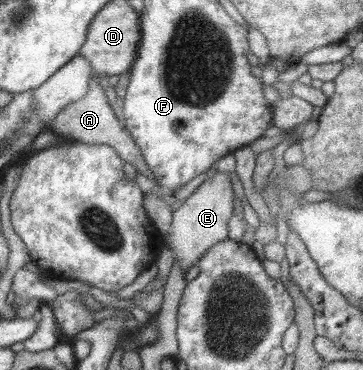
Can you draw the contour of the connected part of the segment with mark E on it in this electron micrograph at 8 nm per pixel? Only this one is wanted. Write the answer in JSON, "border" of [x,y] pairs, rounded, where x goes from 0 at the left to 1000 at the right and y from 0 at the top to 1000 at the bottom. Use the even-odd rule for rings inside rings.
{"border":[[[595,459],[501,549],[477,565],[468,624],[452,635],[463,665],[482,673],[488,705],[507,732],[543,716],[556,689],[592,657],[628,643],[628,597],[642,581],[642,489],[636,465]]]}

